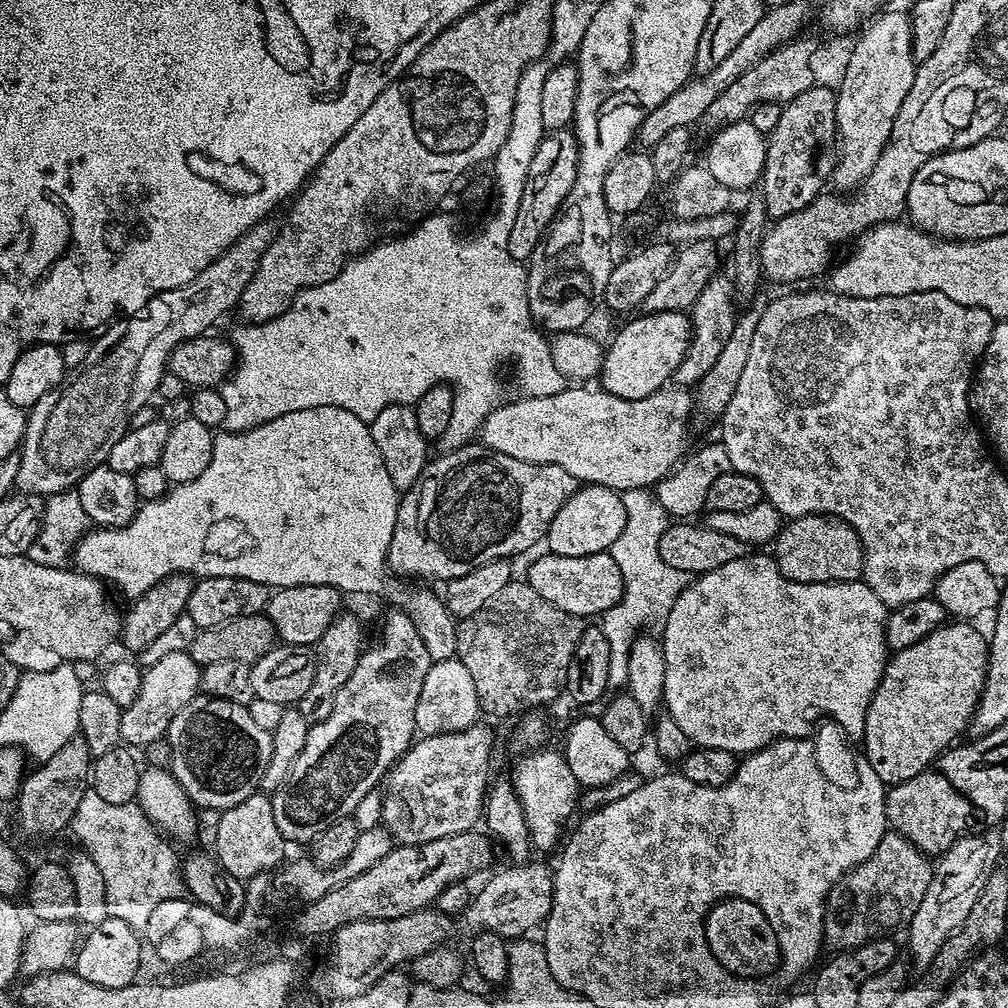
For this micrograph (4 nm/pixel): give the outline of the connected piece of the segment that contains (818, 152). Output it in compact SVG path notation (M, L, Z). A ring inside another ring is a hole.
M814 86L783 105L780 109L778 126L774 126L774 130L767 137L768 153L764 159L762 195L769 217L788 216L791 212L802 210L810 202L814 202L814 198L825 191L824 183L827 185L831 181L832 172L836 169L837 153L834 151L838 144L836 93L831 87L829 89L820 87Z

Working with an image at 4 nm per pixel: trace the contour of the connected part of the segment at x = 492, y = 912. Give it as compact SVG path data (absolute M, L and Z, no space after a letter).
M529 862L508 866L505 872L496 872L480 888L480 893L469 899L462 919L472 930L493 932L505 938L524 938L532 927L543 925L552 905L553 869L544 864Z

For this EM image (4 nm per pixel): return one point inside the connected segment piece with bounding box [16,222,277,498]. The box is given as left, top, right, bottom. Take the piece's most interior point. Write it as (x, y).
(70, 431)

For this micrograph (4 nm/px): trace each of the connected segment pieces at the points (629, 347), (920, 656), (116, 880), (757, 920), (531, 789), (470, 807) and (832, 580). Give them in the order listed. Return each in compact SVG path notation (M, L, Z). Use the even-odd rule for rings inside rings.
M650 312L632 319L636 318L612 336L598 375L599 382L604 383L603 391L623 400L641 400L665 387L678 370L692 337L692 321L685 313Z
M945 622L922 642L895 653L884 667L882 682L866 710L862 741L863 759L874 766L884 785L914 778L965 735L988 669L988 640L976 626Z
M90 786L73 816L70 832L84 846L83 851L97 863L106 881L109 916L121 919L134 929L143 930L159 903L166 898L187 895L179 857L176 858L170 848L171 843L152 826L137 801L109 803Z
M719 900L704 919L704 933L714 958L718 958L723 968L736 976L761 978L767 972L777 971L780 947L768 919L759 914L748 916L748 912L750 905L745 900Z
M533 750L519 757L512 781L515 790L522 802L523 813L526 814L529 839L533 847L548 850L559 845L562 840L560 831L564 828L564 823L571 818L572 812L568 807L579 805L582 789L578 778L570 776L570 766L567 765L566 758L559 752L544 752L545 750ZM556 776L567 778L568 785L565 788L556 788ZM555 804L561 804L564 809L561 812L555 812L552 807Z
M484 722L471 724L466 730L454 734L434 734L417 739L386 777L384 801L380 804L383 827L387 828L397 845L433 842L438 838L473 831L484 815L484 802L490 789L488 775L491 772L492 732Z
M798 516L789 519L774 541L774 559L786 578L803 584L837 584L864 575L864 551L858 534L834 516Z

